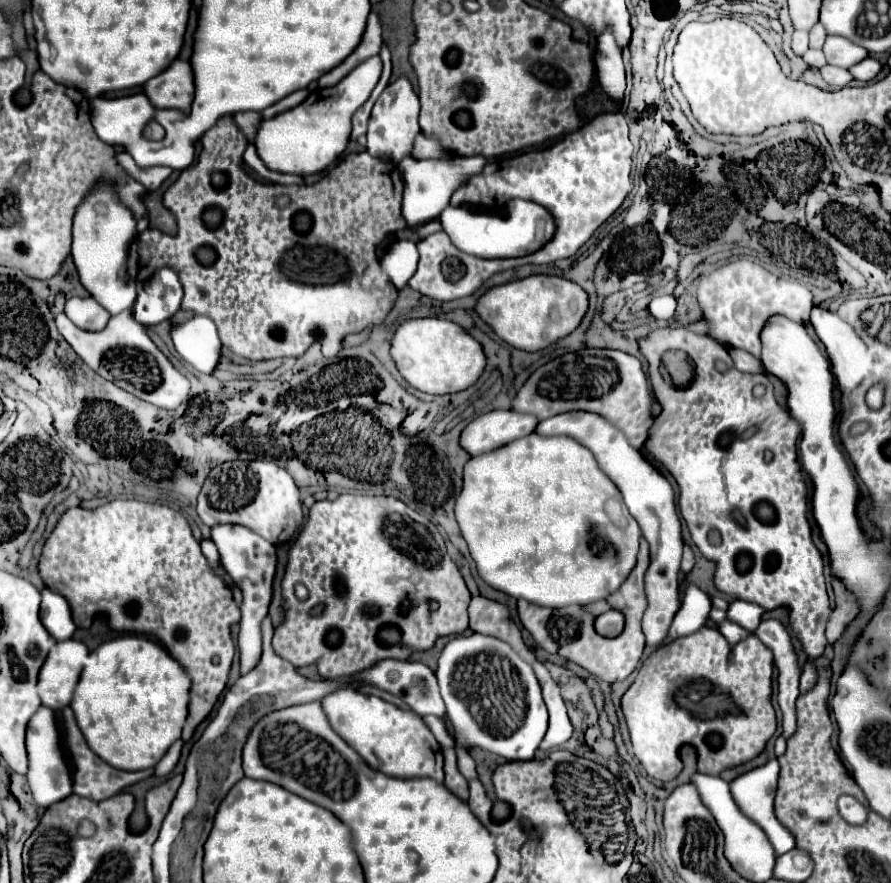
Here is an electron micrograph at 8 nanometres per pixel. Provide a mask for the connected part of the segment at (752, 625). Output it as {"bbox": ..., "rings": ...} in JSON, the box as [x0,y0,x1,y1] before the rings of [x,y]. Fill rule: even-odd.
{"bbox":[728,601,764,631],"rings":[[[732,601],[728,607],[728,619],[742,625],[748,631],[754,631],[760,621],[762,621],[764,609],[756,603],[746,603],[746,601]]]}

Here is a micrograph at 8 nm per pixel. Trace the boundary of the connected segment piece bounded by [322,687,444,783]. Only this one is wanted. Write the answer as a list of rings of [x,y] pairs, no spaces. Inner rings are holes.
[[[338,689],[322,699],[322,709],[332,729],[356,749],[356,753],[372,767],[390,777],[412,779],[430,777],[436,783],[444,781],[444,761],[438,741],[424,725],[422,717],[412,711],[402,711],[392,703],[374,695],[362,695],[356,689]]]

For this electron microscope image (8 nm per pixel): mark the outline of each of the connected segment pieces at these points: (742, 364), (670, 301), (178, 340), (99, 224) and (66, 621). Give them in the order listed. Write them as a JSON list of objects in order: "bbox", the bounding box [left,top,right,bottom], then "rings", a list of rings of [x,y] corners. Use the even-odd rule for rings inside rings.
[{"bbox":[730,349,764,373],"rings":[[[732,349],[730,351],[732,359],[734,359],[734,365],[744,371],[744,373],[764,373],[764,367],[762,367],[762,361],[756,359],[754,355],[750,355],[748,351],[744,349]]]},{"bbox":[648,295,676,319],"rings":[[[660,295],[660,297],[654,297],[648,305],[649,313],[652,313],[656,319],[660,317],[666,317],[670,319],[676,311],[676,299],[674,295]],[[670,315],[670,317],[668,317]]]},{"bbox":[172,317,220,373],"rings":[[[192,317],[184,325],[172,327],[172,341],[178,355],[202,373],[212,373],[220,359],[220,339],[214,321]]]},{"bbox":[72,185,136,315],"rings":[[[98,185],[94,187],[82,205],[78,205],[72,225],[72,259],[80,277],[80,283],[84,289],[110,313],[118,315],[124,309],[132,309],[136,299],[136,281],[130,281],[126,273],[126,259],[128,259],[128,247],[136,237],[136,215],[128,209],[128,205],[118,203],[118,193],[114,193],[112,185]]]},{"bbox":[40,589,76,641],"rings":[[[42,589],[42,603],[40,603],[40,621],[42,625],[46,627],[46,631],[56,639],[56,641],[62,641],[62,639],[70,639],[76,625],[72,621],[72,615],[70,615],[70,607],[68,607],[68,601],[50,591],[50,589]]]}]

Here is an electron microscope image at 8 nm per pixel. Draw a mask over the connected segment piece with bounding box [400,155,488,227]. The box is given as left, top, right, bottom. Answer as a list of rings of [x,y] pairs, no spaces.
[[[412,155],[404,157],[400,163],[400,173],[404,179],[404,201],[402,201],[402,215],[408,227],[422,225],[434,221],[450,203],[452,193],[462,187],[470,177],[482,173],[488,159],[482,155],[470,157],[452,157],[450,161],[432,161],[432,159],[414,159]]]

